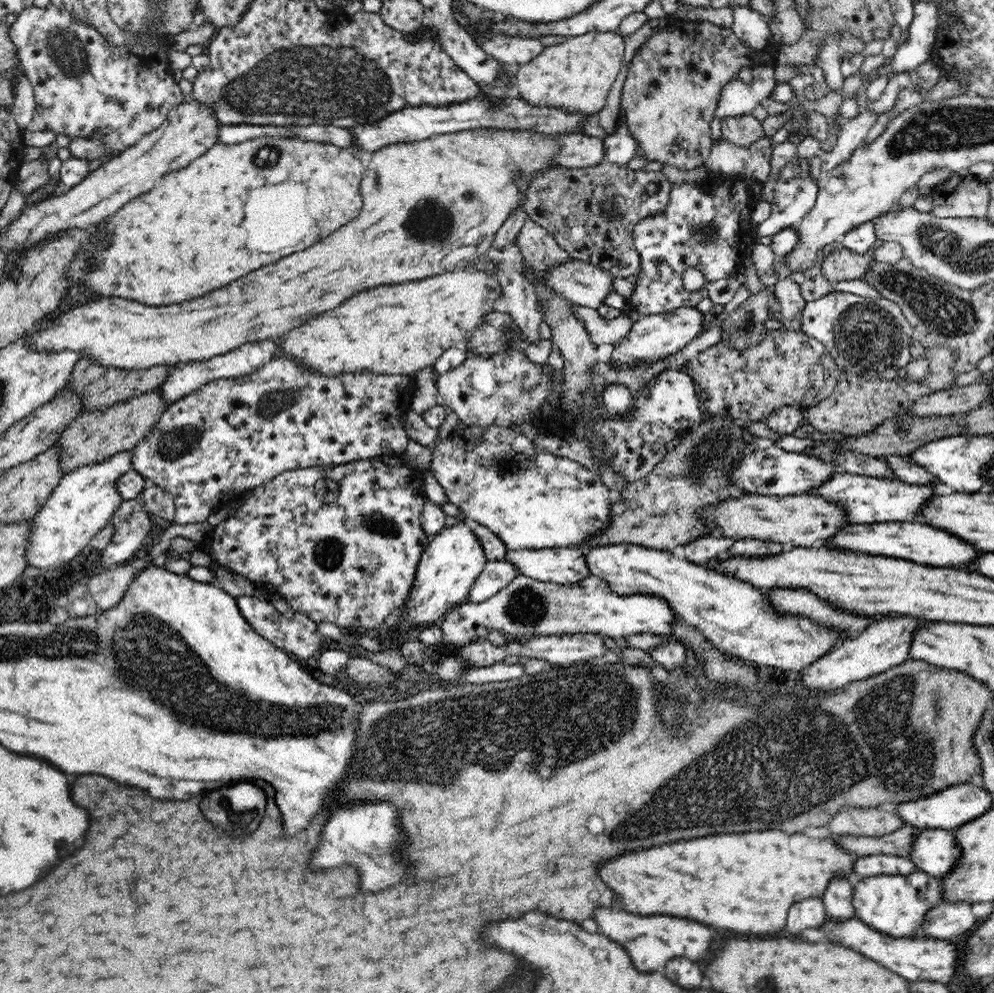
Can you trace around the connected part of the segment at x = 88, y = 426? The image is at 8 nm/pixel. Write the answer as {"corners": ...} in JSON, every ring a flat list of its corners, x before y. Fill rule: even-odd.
{"corners":[[154,389,122,404,110,406,96,412,79,414,66,426,56,440,58,465,62,474,70,474,80,467,101,463,120,451,130,452,150,432,167,408,160,393]]}

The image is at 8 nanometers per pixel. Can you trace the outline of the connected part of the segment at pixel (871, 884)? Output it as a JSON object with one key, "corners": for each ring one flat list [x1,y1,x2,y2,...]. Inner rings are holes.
{"corners":[[920,870,902,875,874,875,853,887,852,906,855,916,864,924,888,936,915,937,922,926,924,914,943,899,940,880]]}

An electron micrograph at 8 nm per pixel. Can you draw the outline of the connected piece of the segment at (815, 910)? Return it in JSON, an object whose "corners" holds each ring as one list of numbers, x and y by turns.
{"corners":[[811,897,794,902,788,912,788,930,792,934,800,934,806,928,818,928,827,918,822,898]]}

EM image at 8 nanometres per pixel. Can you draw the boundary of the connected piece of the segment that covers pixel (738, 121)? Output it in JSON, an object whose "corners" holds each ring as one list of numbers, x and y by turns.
{"corners":[[742,114,742,116,726,116,720,118,721,134,736,146,750,146,752,142,764,137,764,131,760,120,754,115]]}

